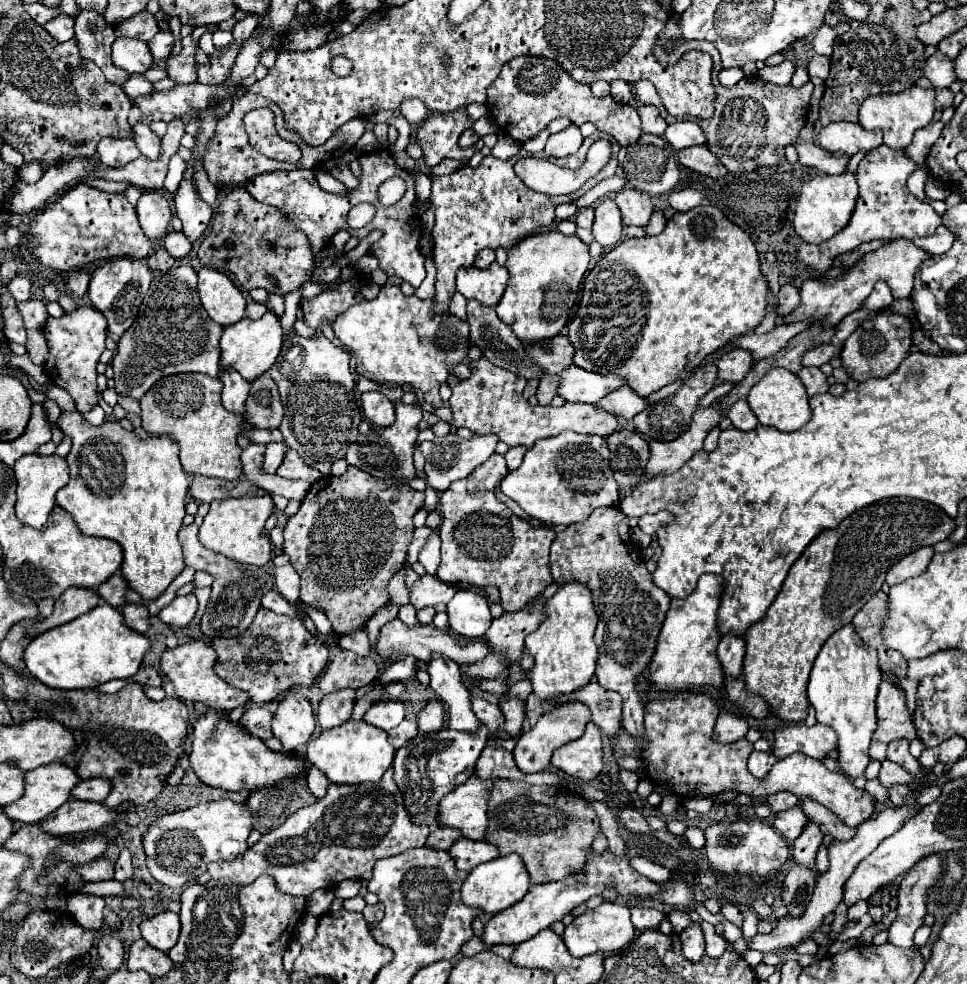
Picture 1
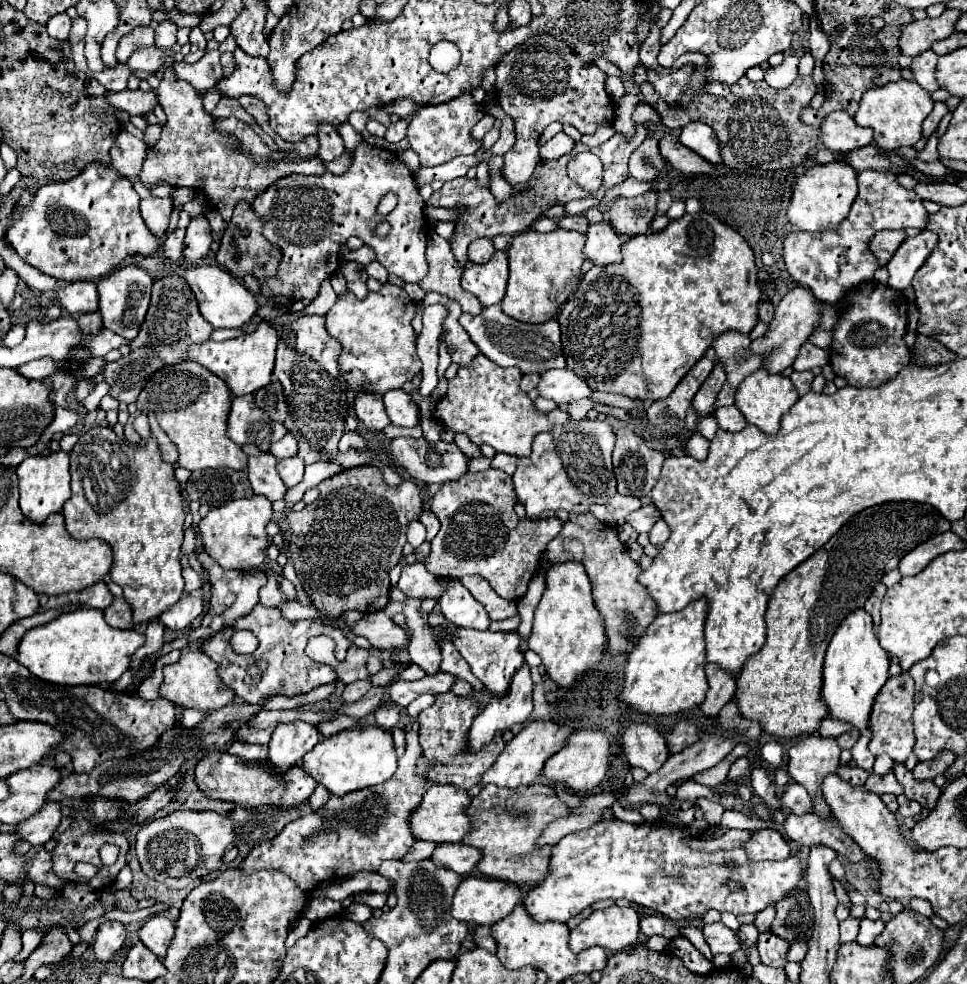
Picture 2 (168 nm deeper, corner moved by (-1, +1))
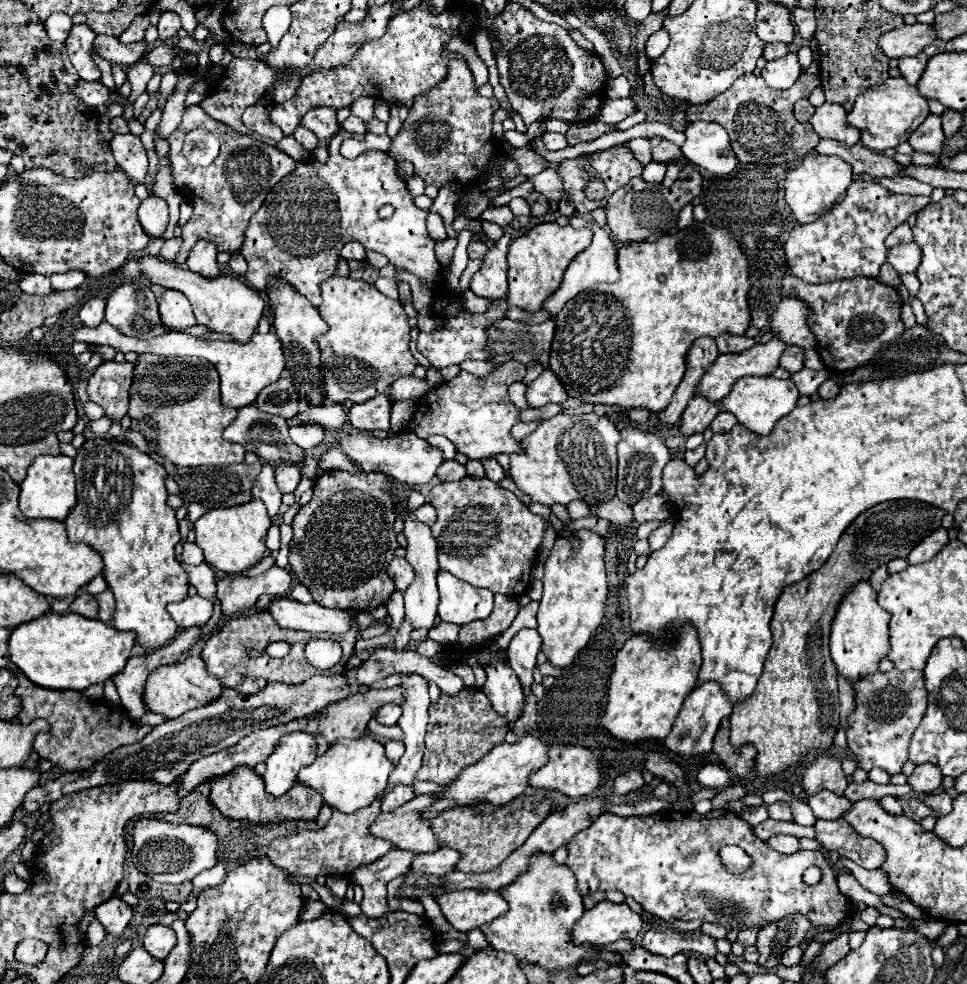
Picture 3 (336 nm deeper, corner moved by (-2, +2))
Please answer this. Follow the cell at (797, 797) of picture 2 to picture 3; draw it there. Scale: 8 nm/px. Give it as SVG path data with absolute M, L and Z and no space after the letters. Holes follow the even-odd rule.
M828 790L818 792L816 796L808 798L808 806L814 810L818 818L842 818L844 810L850 810L852 802L848 802L844 796L836 796Z

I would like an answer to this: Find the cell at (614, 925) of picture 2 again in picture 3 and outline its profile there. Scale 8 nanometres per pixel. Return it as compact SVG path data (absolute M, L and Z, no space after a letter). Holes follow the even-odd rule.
M602 900L594 904L590 910L582 914L582 918L574 924L574 944L610 944L616 940L634 940L642 930L642 918L636 914L626 902L614 904L610 900Z

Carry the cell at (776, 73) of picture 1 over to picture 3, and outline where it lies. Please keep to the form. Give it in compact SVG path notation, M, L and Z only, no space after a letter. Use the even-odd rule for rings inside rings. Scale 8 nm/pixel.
M788 52L788 56L784 56L784 58L766 62L766 66L762 68L762 78L766 80L766 84L770 88L786 90L798 80L800 72L802 72L802 68L798 64L798 56L794 52Z

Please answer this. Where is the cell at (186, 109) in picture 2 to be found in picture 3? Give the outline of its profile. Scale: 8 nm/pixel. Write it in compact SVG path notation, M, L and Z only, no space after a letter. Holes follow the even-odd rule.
M190 106L184 112L182 122L168 136L168 144L170 144L170 162L172 162L174 184L176 184L178 192L182 196L186 194L194 206L192 218L184 224L182 246L174 260L182 268L188 258L188 252L200 238L214 242L218 252L230 252L230 254L238 252L240 244L244 240L244 228L248 226L248 220L252 218L252 214L262 206L266 194L280 182L280 178L284 178L296 166L296 162L282 150L272 148L264 142L258 142L246 134L238 134L236 130L230 130L228 126L220 124L218 120L212 120L200 106ZM194 128L206 128L206 130L218 134L218 138L220 138L220 154L206 168L188 164L182 154L184 136Z

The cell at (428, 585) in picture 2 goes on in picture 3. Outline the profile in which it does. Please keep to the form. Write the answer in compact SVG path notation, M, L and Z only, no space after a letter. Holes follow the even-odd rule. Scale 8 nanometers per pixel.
M396 556L388 564L388 576L394 580L396 590L400 590L400 592L404 592L408 588L408 584L414 580L412 566L406 562L406 558L396 558Z

